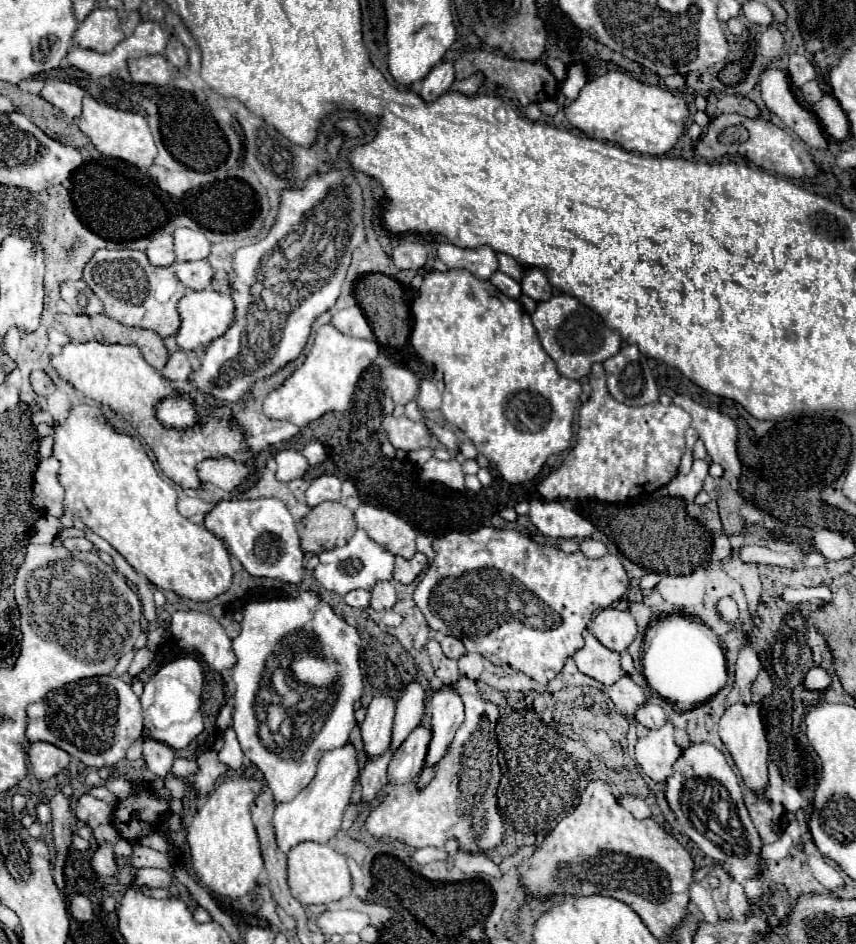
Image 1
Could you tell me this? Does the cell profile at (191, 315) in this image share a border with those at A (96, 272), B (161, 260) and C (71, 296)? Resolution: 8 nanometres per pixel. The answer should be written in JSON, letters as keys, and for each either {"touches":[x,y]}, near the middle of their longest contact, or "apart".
{"A":{"touches":[179,314]},"B":"apart","C":"apart"}

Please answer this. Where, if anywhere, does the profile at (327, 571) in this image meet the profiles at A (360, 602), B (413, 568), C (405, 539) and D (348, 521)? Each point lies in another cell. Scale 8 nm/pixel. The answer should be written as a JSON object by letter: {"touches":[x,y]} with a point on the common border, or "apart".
{"A":{"touches":[357,588]},"B":{"touches":[393,567]},"C":{"touches":[376,542]},"D":{"touches":[340,545]}}

